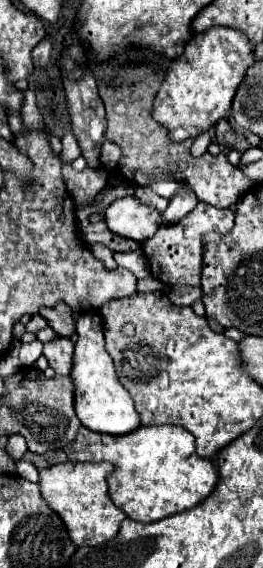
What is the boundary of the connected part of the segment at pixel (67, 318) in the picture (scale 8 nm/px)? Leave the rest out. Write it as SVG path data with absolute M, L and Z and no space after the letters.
M58 303L54 308L42 307L39 314L48 321L48 327L52 327L62 337L70 337L76 331L72 309L66 303Z

